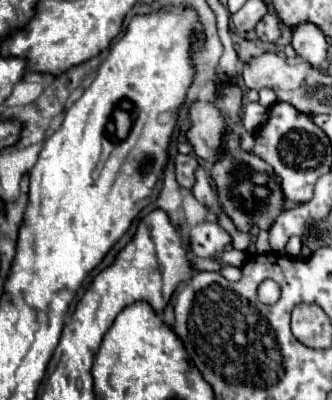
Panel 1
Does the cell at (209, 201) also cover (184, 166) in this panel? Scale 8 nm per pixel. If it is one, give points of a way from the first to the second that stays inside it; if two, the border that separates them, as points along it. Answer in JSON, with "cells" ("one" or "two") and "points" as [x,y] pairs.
{"cells":"two","points":[[192,190],[192,187],[195,183],[195,170],[201,162]]}

